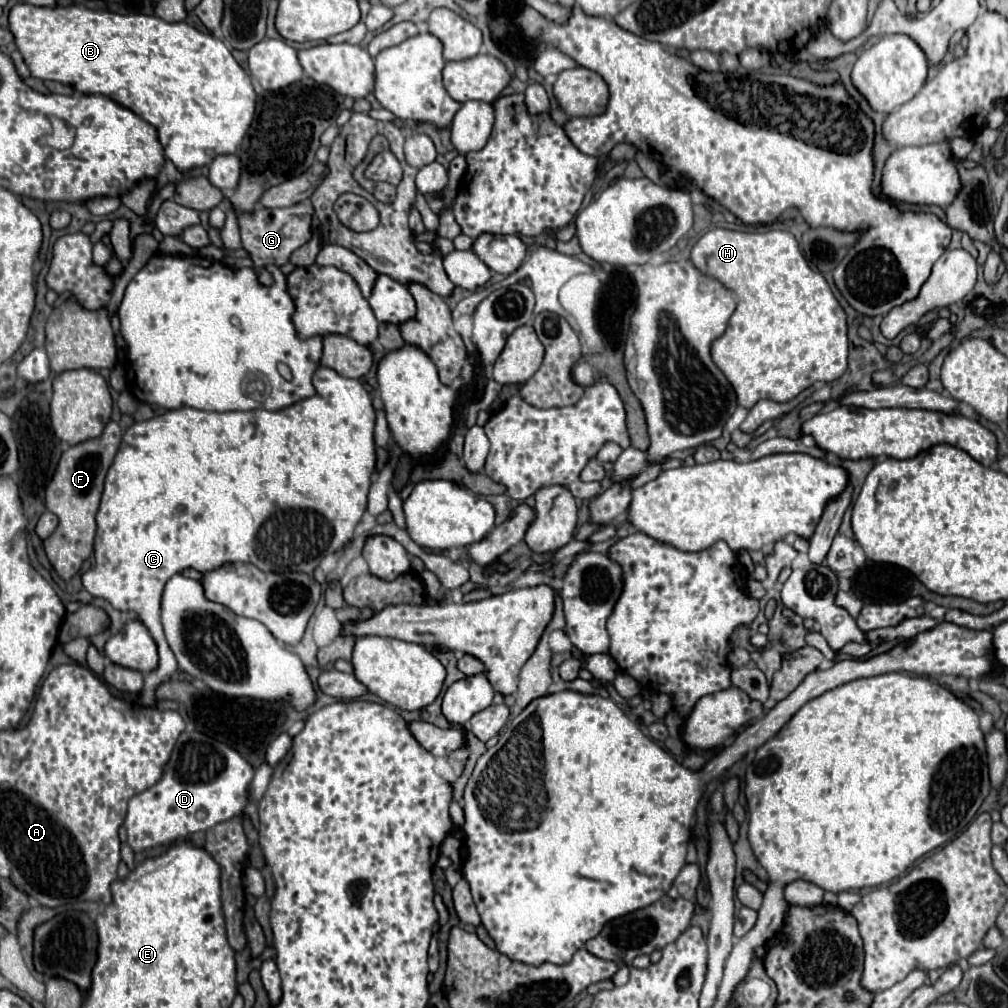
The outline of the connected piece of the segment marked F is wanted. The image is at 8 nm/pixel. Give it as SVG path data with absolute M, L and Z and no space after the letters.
M109 421L99 437L91 441L83 441L79 445L71 445L67 451L63 451L57 463L57 469L53 473L53 479L45 489L45 505L51 513L57 515L59 525L43 541L43 547L55 573L63 581L73 579L73 575L81 569L83 561L89 559L93 553L93 537L97 531L95 515L103 495L105 475L113 463L113 457L121 445L121 439L123 439L123 431L119 429L119 423Z

